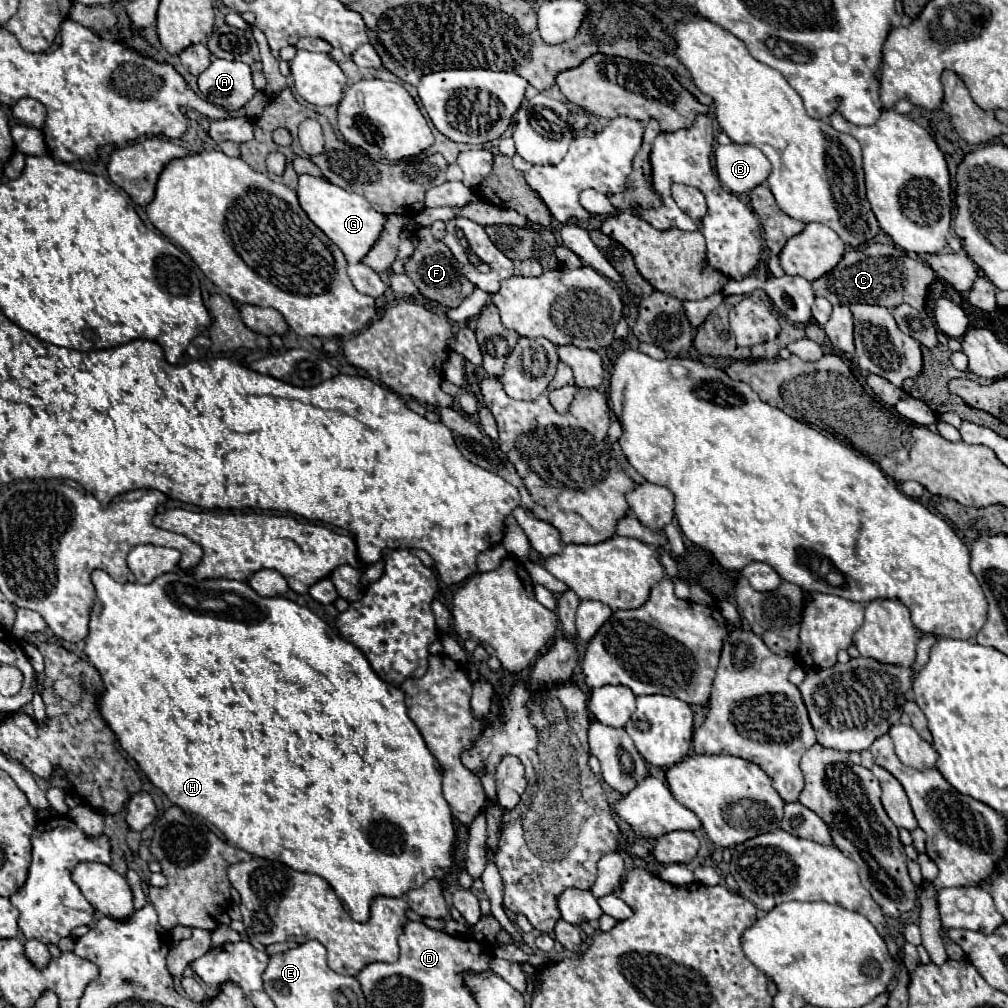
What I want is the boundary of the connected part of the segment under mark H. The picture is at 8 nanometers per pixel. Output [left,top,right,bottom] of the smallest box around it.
[84,570,456,922]

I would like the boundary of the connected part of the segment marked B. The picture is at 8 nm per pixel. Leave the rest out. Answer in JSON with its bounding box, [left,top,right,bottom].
[714,144,770,194]

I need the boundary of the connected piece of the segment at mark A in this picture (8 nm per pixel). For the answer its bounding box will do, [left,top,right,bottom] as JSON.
[198,58,256,112]

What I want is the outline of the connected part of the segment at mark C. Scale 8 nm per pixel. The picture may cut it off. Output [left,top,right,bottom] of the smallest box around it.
[812,242,936,310]

